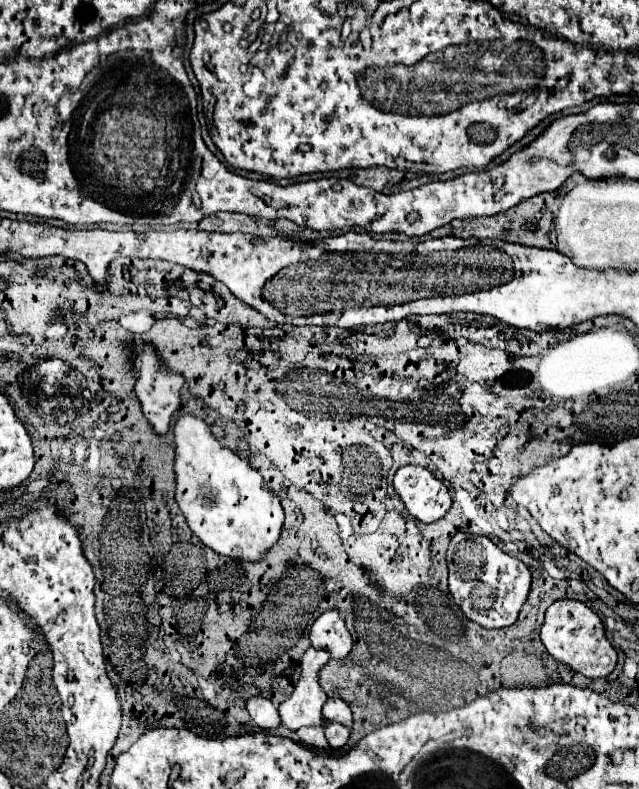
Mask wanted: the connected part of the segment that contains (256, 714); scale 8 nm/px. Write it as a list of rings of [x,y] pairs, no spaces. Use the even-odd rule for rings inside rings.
[[[251,697],[247,701],[247,711],[251,715],[251,719],[255,721],[255,725],[259,725],[265,731],[273,731],[281,725],[281,715],[279,709],[273,701],[263,699],[263,697]]]

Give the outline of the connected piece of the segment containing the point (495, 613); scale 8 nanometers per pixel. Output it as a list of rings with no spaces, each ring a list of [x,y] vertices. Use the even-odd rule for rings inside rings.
[[[457,533],[447,549],[449,567],[449,591],[463,613],[485,629],[509,627],[517,621],[521,605],[527,601],[531,571],[527,565],[507,553],[503,553],[485,535]]]

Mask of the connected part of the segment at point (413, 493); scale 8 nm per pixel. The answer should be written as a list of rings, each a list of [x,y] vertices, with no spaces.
[[[403,465],[393,479],[395,493],[401,497],[407,513],[423,523],[435,523],[452,506],[449,489],[429,469]]]

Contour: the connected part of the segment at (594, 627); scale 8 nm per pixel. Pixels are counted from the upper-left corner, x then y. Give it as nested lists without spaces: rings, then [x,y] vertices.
[[[573,599],[555,601],[545,613],[545,623],[541,627],[541,641],[549,651],[549,655],[553,655],[557,661],[569,665],[573,671],[583,673],[585,677],[591,679],[609,675],[617,665],[617,651],[607,641],[601,619],[581,601]]]

